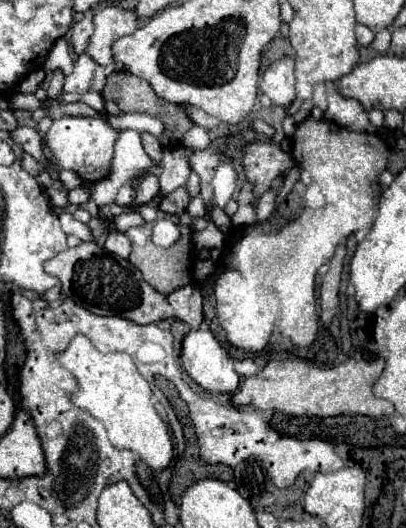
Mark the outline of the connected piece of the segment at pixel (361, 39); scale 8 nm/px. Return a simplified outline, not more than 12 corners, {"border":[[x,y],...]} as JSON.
{"border":[[355,25],[359,47],[369,47],[375,39],[365,25]]}

